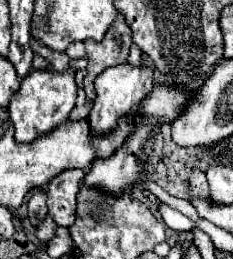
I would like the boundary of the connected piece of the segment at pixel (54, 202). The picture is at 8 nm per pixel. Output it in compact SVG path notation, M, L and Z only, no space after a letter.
M67 169L47 185L49 215L59 227L69 227L75 221L75 195L85 171Z

